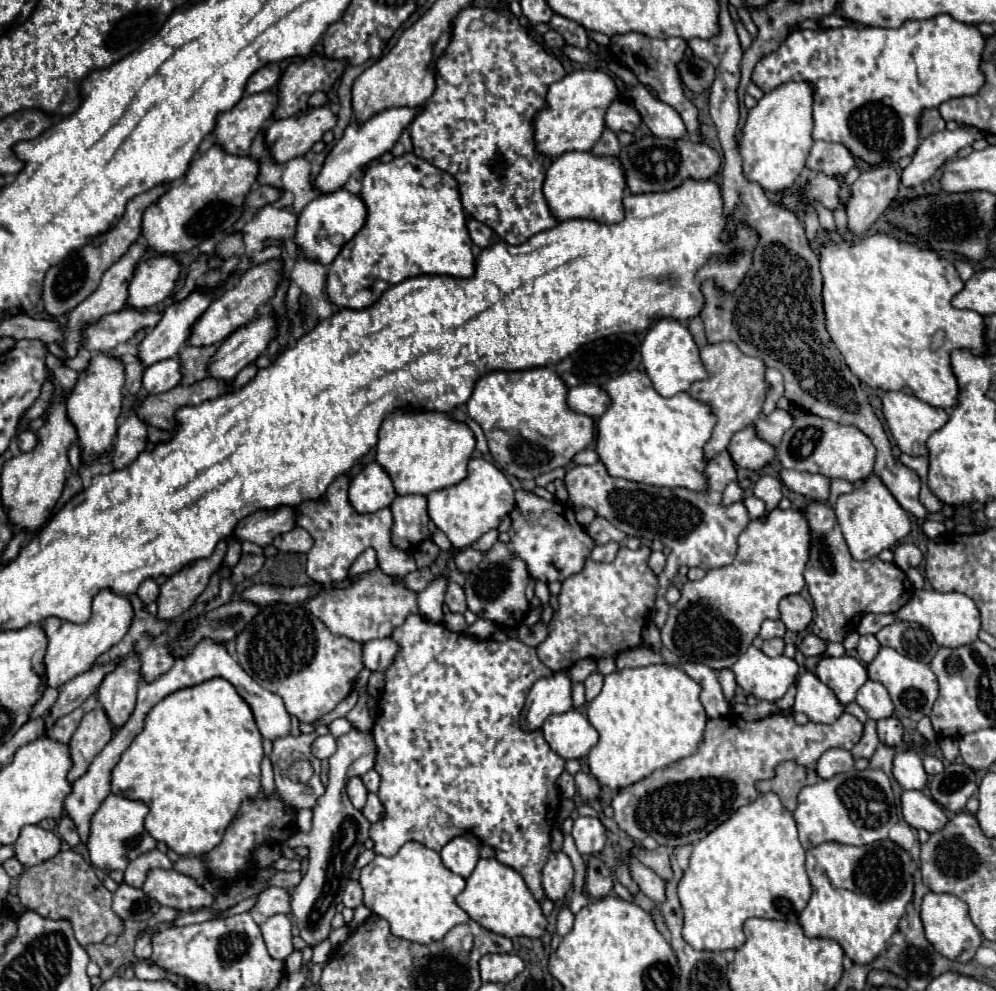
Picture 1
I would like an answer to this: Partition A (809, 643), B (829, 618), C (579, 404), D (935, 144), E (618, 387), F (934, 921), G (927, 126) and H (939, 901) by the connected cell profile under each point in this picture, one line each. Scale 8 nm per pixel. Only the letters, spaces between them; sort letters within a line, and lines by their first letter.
A
B
C
D
E
F H
G

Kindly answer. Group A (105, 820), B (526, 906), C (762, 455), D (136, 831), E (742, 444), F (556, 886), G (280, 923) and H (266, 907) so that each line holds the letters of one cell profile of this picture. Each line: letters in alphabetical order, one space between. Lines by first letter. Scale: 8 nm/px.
A D
B
C E
F
G
H

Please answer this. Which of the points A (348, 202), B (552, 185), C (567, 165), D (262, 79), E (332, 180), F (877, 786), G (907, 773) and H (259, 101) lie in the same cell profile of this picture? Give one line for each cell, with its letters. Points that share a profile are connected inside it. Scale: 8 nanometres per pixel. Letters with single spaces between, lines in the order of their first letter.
A
B C
D
E
F
G
H

